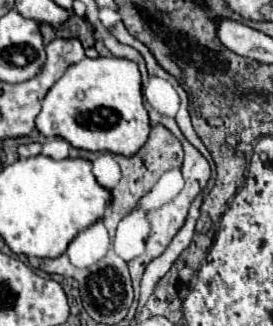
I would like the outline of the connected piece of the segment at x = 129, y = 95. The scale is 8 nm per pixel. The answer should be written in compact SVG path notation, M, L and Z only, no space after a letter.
M84 57L80 63L74 63L66 69L66 73L52 85L48 91L42 111L36 117L36 129L44 137L64 137L76 149L88 151L110 151L118 155L132 157L148 139L150 121L142 103L142 81L138 65L130 59L118 57Z

